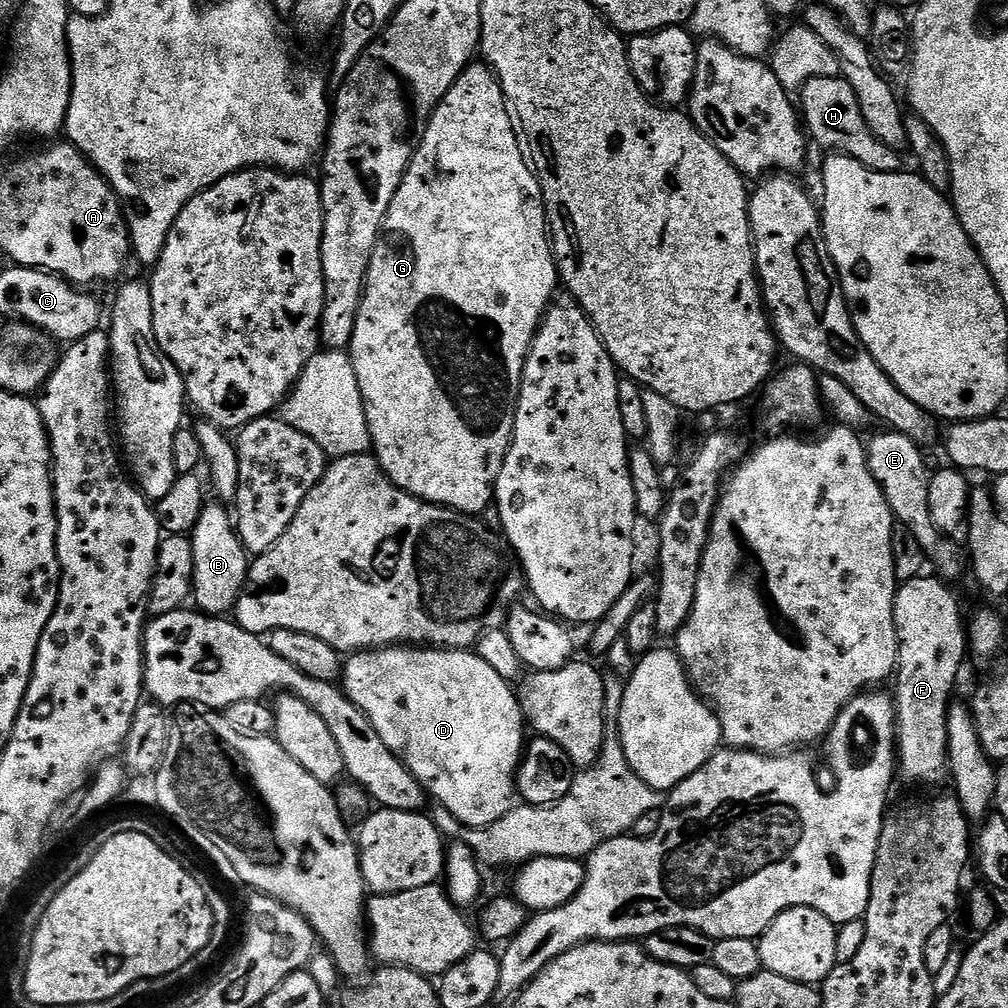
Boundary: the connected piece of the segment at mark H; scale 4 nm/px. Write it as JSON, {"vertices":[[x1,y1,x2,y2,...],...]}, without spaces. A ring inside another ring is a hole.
{"vertices":[[843,76,810,78,798,92,798,108,811,143,819,144,829,153,854,158,875,172,901,171,901,153,887,148,878,142,878,138,874,138,874,134,870,134,862,118,862,110,858,110,858,98,854,90,850,90,850,82,846,82]]}

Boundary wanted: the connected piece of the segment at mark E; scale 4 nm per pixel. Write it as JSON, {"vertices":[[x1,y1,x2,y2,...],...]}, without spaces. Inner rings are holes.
{"vertices":[[880,430,876,437,866,444,868,453,868,469,878,482,886,502,890,506,895,523,899,527,910,530,914,538,918,538,918,546,922,546,925,557,936,563,935,571,945,581,953,582,966,572,966,560,962,555,962,548,955,544,955,539,949,538,945,533,939,532,934,526,934,518,930,518,930,467,924,461,921,445,915,444,900,432]]}

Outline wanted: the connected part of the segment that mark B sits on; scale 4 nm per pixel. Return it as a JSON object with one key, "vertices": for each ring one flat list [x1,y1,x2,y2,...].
{"vertices":[[205,503,202,514,198,514,198,522,192,527,190,539,194,546,194,578,192,579,192,596,195,607,199,611,217,618,231,613,236,606,236,599,244,591,244,583,248,581,248,569,250,567,250,557,248,551,242,546,242,542,236,533,234,516,228,512,223,503]]}

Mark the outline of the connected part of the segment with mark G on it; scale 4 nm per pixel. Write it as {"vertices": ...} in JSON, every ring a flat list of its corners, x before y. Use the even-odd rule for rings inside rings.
{"vertices":[[473,62,457,78,454,86,450,86,440,105,432,112,415,145,406,174,394,194,394,202,390,202,380,241,370,258,364,297,356,315,354,338,350,345,354,374,358,374,358,390,362,390,368,433,372,439,371,451,397,488,406,490,428,504,441,504,444,508,463,512,465,516,479,517,484,514,480,512,487,508,489,511,494,500,496,479,504,465,508,447,512,444,512,427,516,421,516,400,520,396,524,363,532,349,536,333,544,322,544,314,553,303,552,295,556,292,556,284,558,288,556,258,552,255,548,213,544,211,544,195,540,182,536,179,531,163,526,159,526,152,522,147,513,113,504,98,500,80,487,63]]}

